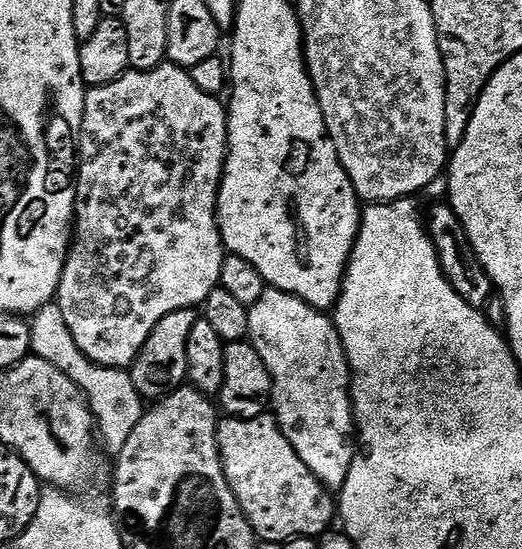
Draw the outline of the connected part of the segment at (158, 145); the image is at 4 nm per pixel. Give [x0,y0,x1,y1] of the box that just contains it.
[56,64,228,368]

